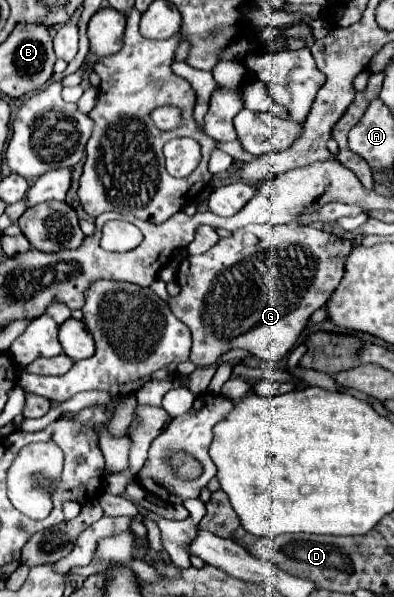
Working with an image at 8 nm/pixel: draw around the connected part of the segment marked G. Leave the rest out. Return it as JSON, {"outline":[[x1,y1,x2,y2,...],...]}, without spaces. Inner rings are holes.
{"outline":[[287,223,287,225,249,225,245,229,239,229,235,231,231,237,227,239,219,239,209,251,205,251,203,255,189,255,187,257,187,263,185,259,181,261,181,267,177,271,177,283,181,287,181,293,177,297,171,297,169,301,169,307,173,311,173,315,177,319,181,319,189,329,191,329,191,335,193,335,193,349,191,349,191,361,197,365,197,367,205,367,205,365,213,365,217,361,219,355,223,355,225,351,229,351,231,347,235,349,245,349,257,357,261,357,263,361,267,363,279,363,295,345,295,341,299,339,301,331,305,329,309,317,329,301,329,297,333,295,333,291,339,287,341,279,343,279,343,271,345,271,345,257,351,253,351,243,337,237,335,233,329,233,329,231,321,231,321,229,315,229,315,227,309,227,309,225,299,225,299,223]]}

